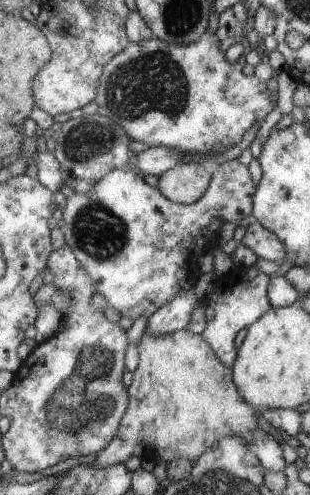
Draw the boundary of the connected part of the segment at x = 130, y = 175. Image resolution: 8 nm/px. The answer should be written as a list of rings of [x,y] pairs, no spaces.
[[[237,159],[226,161],[218,165],[215,171],[211,173],[211,178],[208,187],[205,192],[191,204],[175,204],[171,202],[167,197],[164,197],[160,190],[154,186],[150,186],[144,182],[143,179],[136,176],[131,170],[124,171],[119,169],[110,170],[104,177],[98,180],[98,183],[94,184],[94,187],[87,194],[77,194],[73,192],[70,199],[66,199],[65,210],[62,213],[62,221],[64,225],[62,227],[62,233],[65,244],[70,248],[70,251],[74,254],[76,261],[82,266],[82,269],[89,275],[91,285],[94,288],[95,293],[100,293],[104,299],[106,299],[106,306],[114,307],[120,315],[126,315],[128,319],[138,319],[138,317],[148,317],[152,315],[161,305],[164,305],[169,299],[172,299],[180,292],[190,292],[193,289],[193,285],[196,279],[199,277],[198,257],[204,255],[210,249],[213,249],[217,244],[219,227],[224,223],[234,223],[238,226],[238,223],[245,217],[251,214],[252,198],[254,195],[255,185],[250,180],[247,167],[239,163]]]

